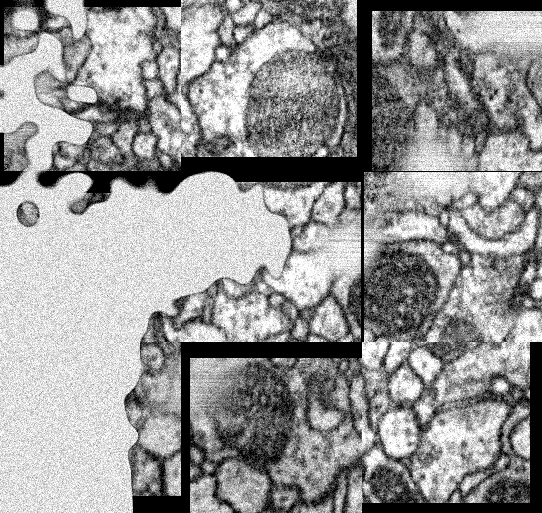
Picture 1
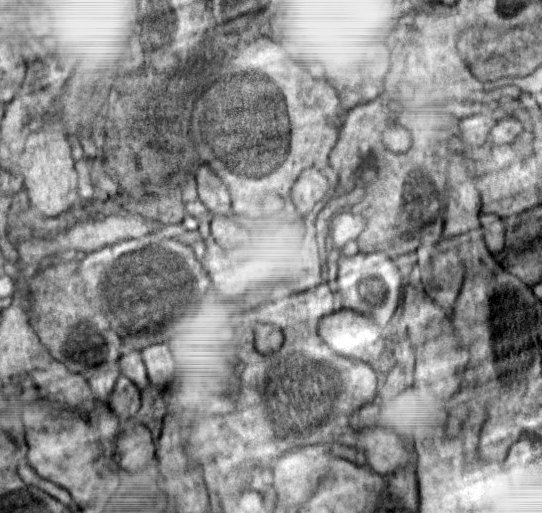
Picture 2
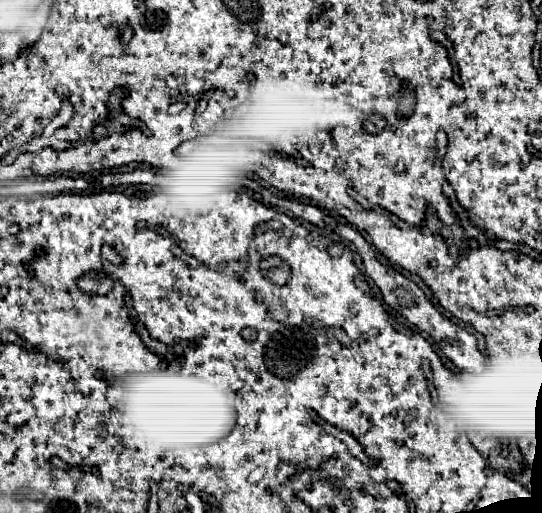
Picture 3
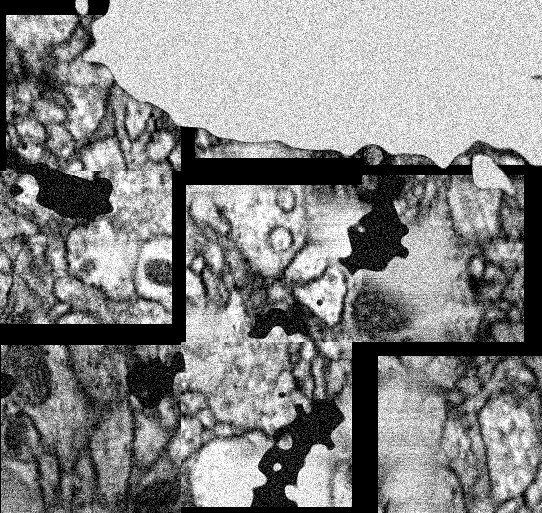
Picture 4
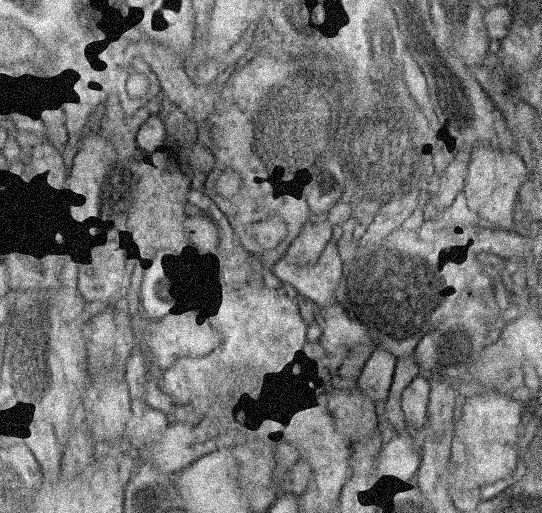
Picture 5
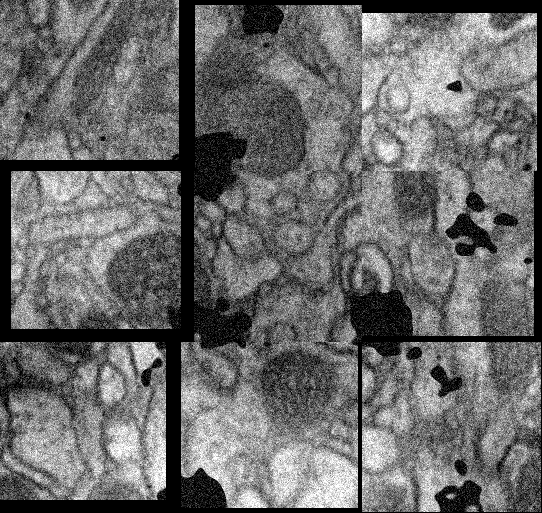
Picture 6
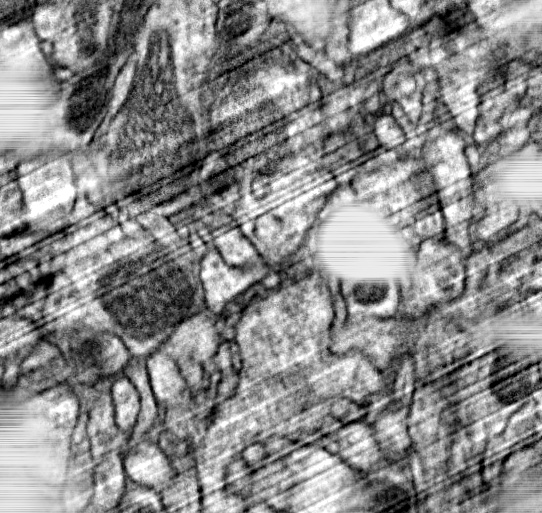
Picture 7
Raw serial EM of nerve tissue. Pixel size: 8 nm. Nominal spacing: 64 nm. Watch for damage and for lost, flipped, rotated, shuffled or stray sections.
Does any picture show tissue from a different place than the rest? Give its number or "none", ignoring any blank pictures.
3

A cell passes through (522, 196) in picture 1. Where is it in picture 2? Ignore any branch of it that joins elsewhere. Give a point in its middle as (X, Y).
(21, 202)

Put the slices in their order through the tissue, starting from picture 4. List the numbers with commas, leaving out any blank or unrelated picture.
4, 7, 5, 6, 2, 1

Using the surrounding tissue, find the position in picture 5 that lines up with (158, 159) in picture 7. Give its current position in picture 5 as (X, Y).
(383, 159)

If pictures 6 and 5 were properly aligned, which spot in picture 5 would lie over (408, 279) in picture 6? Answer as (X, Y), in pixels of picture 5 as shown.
(125, 286)

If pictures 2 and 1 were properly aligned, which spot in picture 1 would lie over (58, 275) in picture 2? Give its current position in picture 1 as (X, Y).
(485, 276)

